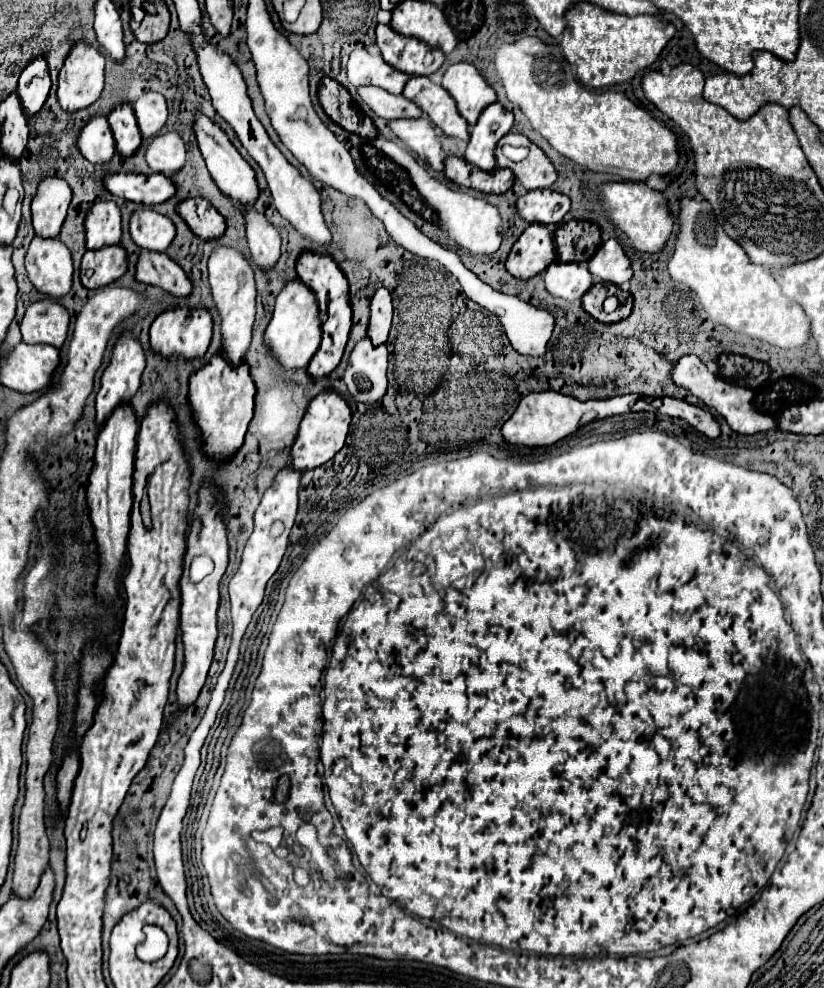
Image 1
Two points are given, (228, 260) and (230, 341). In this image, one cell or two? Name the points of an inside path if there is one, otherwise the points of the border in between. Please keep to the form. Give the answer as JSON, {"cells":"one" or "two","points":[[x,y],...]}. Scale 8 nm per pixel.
{"cells":"one","points":[[233,304]]}

